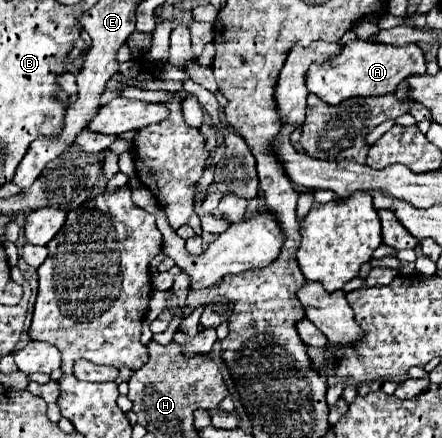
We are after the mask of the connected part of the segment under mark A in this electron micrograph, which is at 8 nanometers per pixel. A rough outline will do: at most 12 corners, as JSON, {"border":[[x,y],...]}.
{"border":[[348,41],[312,65],[306,87],[328,105],[394,93],[426,73],[418,45]]}

